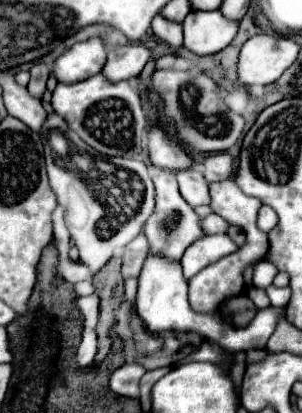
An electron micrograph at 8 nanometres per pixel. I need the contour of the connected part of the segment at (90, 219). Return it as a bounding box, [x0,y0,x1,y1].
[44,141,154,273]

